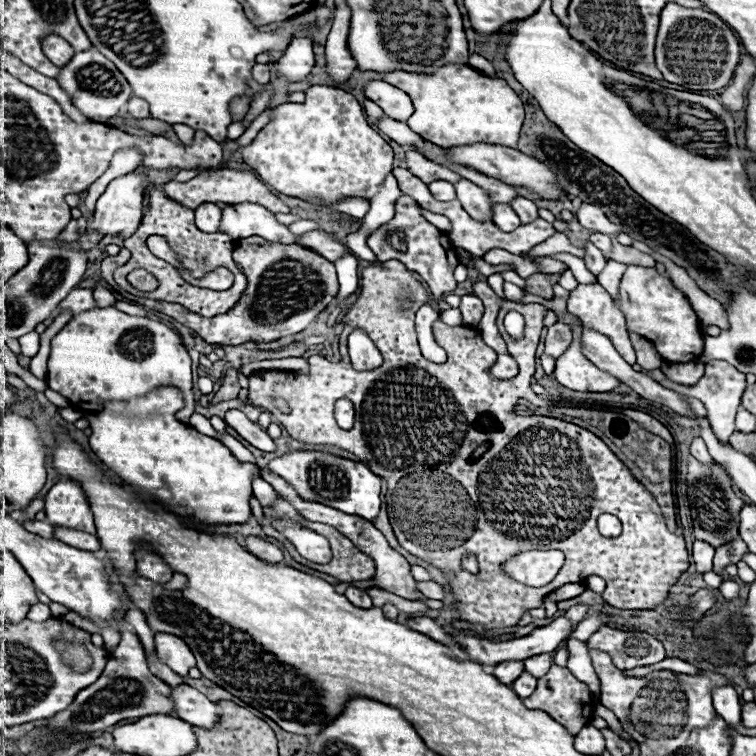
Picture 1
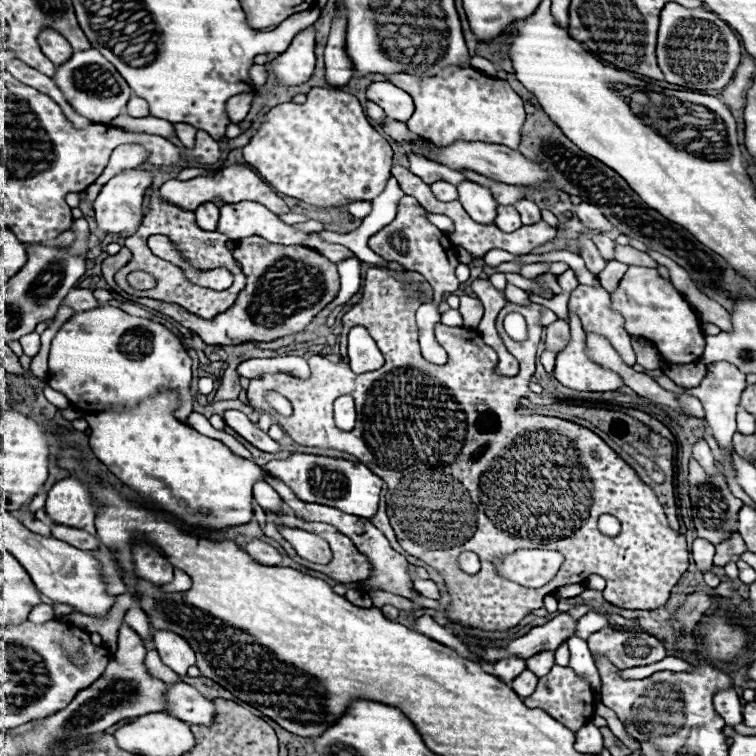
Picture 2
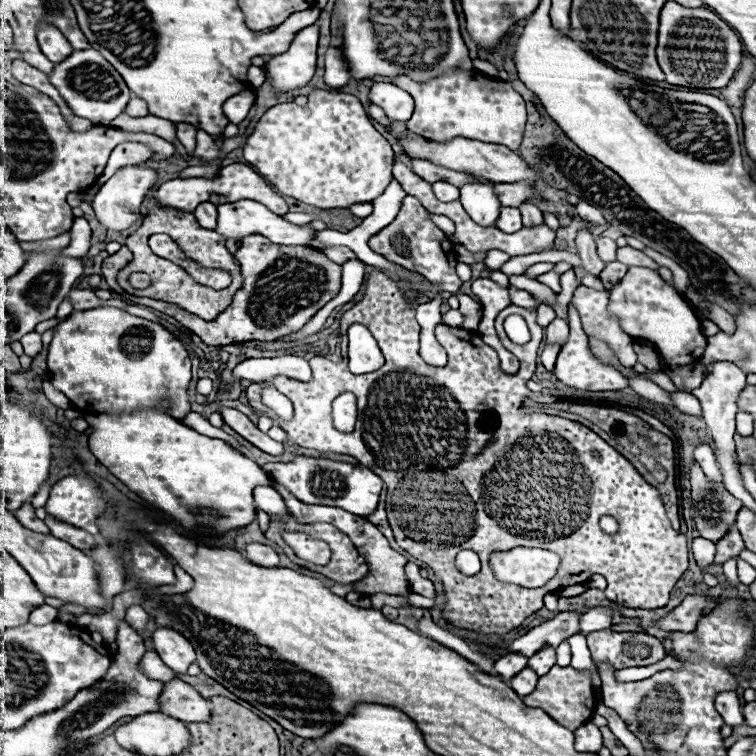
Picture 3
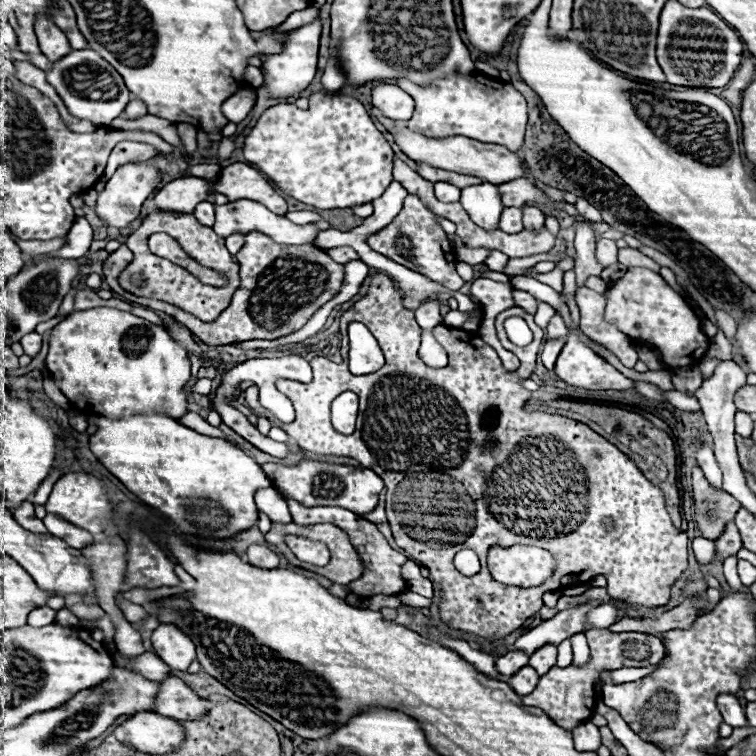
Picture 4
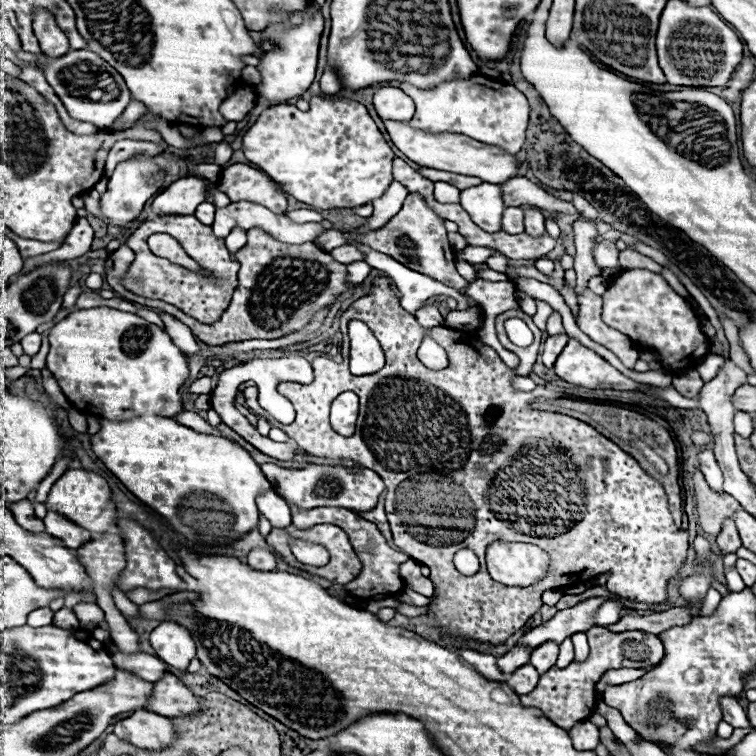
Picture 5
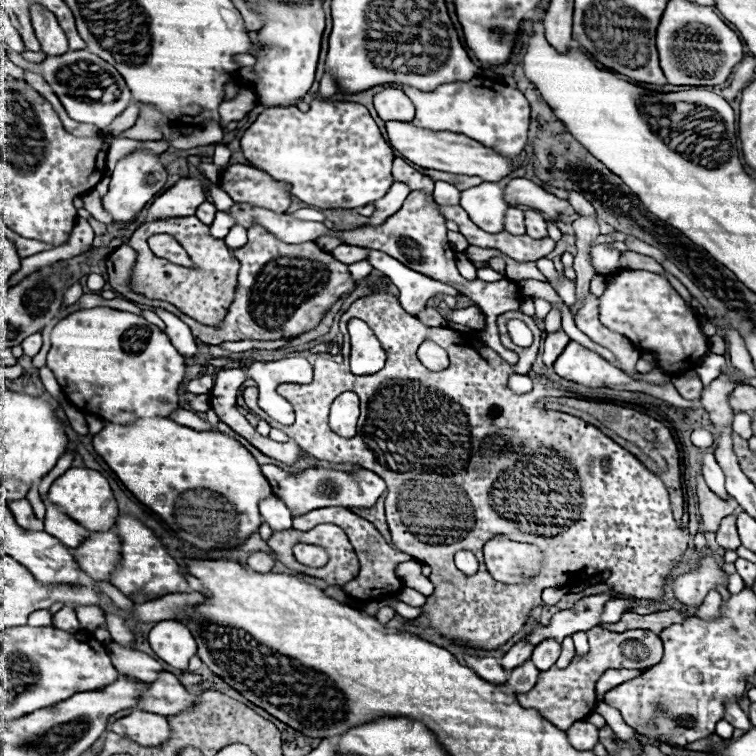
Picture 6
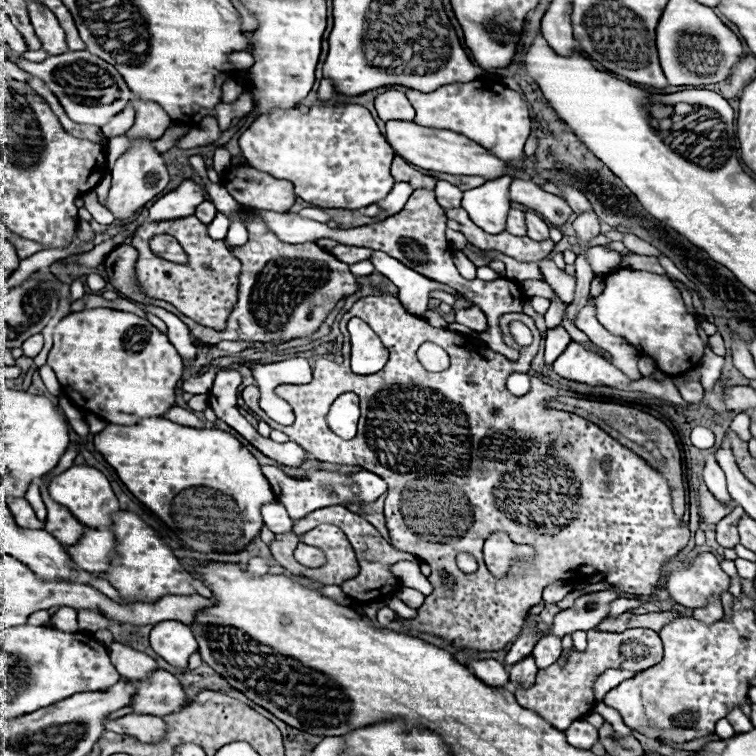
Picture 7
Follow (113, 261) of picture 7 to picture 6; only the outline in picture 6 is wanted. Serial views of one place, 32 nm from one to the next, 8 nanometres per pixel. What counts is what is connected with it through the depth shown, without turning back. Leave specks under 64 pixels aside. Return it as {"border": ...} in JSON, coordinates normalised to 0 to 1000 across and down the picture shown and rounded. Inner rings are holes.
{"border":[[[161,323],[159,328],[153,328],[151,333],[143,336],[140,341],[140,362],[143,362],[143,373],[146,378],[159,386],[167,397],[175,397],[175,399],[183,399],[183,402],[193,402],[193,405],[206,405],[206,407],[217,407],[222,413],[228,413],[230,407],[220,399],[193,399],[193,392],[188,389],[180,389],[175,381],[172,381],[172,362],[175,362],[175,352],[180,347],[180,331],[172,328],[169,323]]]}

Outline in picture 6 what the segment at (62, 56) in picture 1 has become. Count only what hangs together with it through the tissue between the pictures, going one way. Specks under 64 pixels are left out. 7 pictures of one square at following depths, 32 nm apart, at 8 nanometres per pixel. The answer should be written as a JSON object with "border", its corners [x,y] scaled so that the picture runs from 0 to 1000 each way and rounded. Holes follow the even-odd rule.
{"border":[[[40,5],[40,21],[42,21],[42,34],[48,40],[48,50],[56,58],[56,66],[63,74],[79,74],[79,69],[90,69],[90,53],[85,40],[79,37],[74,21],[53,8],[53,5]]]}

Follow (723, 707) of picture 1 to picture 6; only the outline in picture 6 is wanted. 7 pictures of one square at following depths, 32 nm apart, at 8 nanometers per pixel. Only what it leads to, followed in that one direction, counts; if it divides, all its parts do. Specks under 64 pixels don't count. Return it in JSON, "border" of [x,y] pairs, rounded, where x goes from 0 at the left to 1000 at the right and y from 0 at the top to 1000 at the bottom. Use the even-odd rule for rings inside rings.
{"border":[[[974,929],[960,931],[960,947],[958,947],[958,952],[963,952],[963,955],[966,955],[971,963],[976,963],[976,966],[992,966],[992,963],[995,963],[989,947],[979,939],[979,934],[976,934]]]}

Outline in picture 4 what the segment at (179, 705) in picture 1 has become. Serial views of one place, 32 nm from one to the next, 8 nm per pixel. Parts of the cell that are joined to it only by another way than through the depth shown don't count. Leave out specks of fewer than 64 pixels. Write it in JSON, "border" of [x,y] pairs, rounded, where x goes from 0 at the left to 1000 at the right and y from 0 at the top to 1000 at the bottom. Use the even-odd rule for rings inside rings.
{"border":[[[225,894],[212,902],[201,939],[233,952],[257,952],[270,947],[275,937],[275,926],[259,921],[238,897]]]}

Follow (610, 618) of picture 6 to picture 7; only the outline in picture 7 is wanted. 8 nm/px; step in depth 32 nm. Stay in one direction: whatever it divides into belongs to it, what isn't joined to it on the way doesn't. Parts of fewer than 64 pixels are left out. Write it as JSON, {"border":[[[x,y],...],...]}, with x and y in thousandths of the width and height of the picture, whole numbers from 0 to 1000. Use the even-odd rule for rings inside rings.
{"border":[[[819,791],[810,796],[810,802],[807,802],[807,810],[804,810],[804,815],[810,817],[810,815],[820,815],[823,810],[836,810],[836,807],[841,807],[841,804],[849,804],[849,796],[847,794],[841,794],[841,791]]]}

